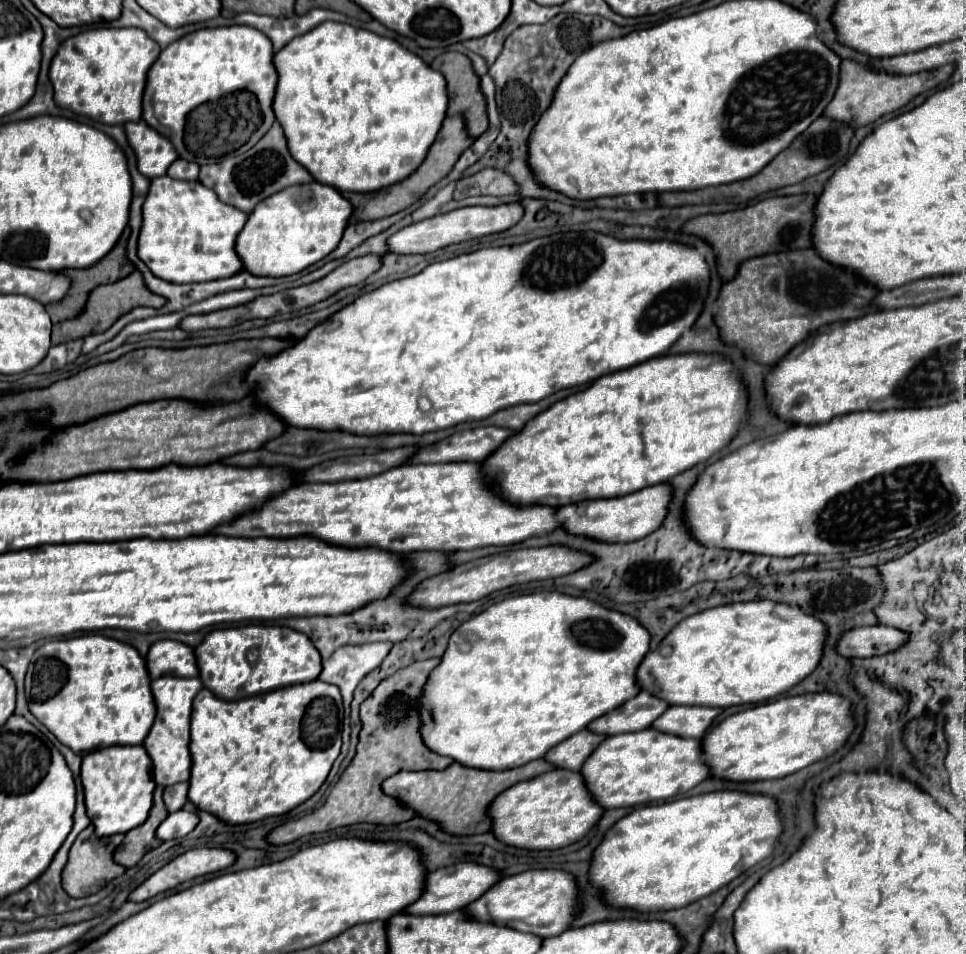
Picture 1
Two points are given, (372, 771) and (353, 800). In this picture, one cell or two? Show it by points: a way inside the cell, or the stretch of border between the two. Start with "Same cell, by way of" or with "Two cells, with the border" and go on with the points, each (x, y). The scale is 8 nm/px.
Same cell, by way of (365, 787)

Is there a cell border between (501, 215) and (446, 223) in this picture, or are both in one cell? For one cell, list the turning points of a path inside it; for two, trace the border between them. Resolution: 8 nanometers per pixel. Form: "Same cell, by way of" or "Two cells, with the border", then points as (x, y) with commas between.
Same cell, by way of (473, 214)

